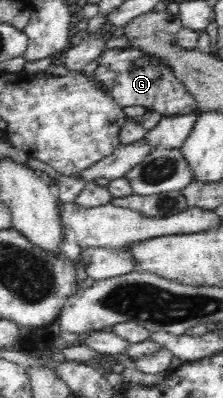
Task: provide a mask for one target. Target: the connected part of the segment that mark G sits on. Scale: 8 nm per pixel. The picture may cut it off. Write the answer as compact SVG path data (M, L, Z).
M138 46L106 49L99 57L97 68L90 73L94 76L95 87L109 93L122 108L127 106L145 107L148 111L162 116L178 116L195 111L198 101L175 76L166 61L153 57Z

